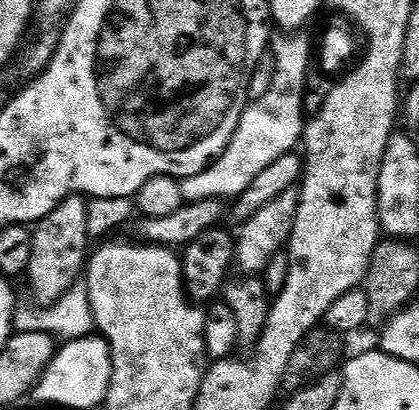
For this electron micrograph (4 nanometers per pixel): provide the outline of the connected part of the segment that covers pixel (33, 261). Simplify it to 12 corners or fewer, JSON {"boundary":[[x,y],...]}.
{"boundary":[[63,198],[31,227],[37,307],[77,283],[90,257],[88,205]]}

